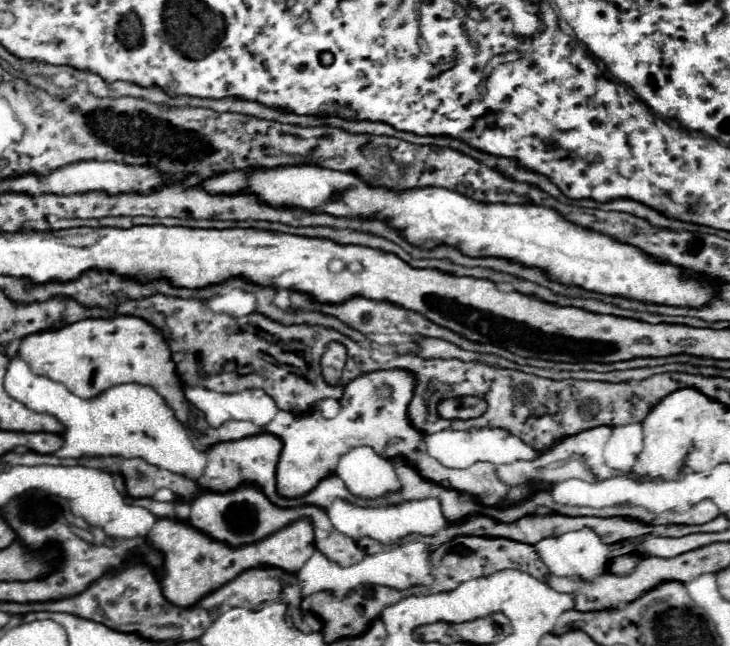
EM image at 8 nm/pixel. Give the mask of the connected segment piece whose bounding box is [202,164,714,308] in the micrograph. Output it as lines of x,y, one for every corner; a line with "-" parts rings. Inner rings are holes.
282,166
282,168
248,168
248,170
236,170
226,172
220,176
214,176
206,182
202,182
202,188
210,194
234,194
234,192
254,192
258,198
270,206
300,206
316,212
328,212
332,216
364,216
364,218
384,218
392,228
402,228
404,236
418,246
432,248
440,242
458,246
468,256
500,256
518,260
524,266
538,266
546,270
546,274
552,280
558,280
562,284
574,284
582,286
586,290
594,290
600,294
610,296
626,296
640,302
652,302
652,304
670,304
670,306
702,306
714,296
714,286
710,282
698,282
692,278
686,278
682,270
670,264
654,262
650,256
642,254
634,246
626,246
622,242
614,242
614,238
606,238
604,234
580,228
576,224
570,224
564,220
558,212
544,208
544,206
506,206
506,204
482,204
474,202
462,194
454,194
446,188
414,188
406,190
402,194
396,194
386,188
370,188
366,186
358,176
348,172
336,172
320,166

